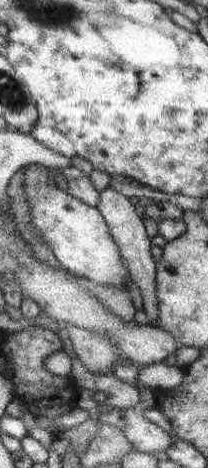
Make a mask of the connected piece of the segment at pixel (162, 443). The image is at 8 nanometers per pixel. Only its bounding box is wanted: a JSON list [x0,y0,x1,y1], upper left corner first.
[98,406,173,452]

